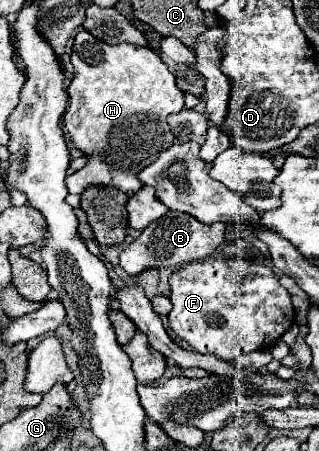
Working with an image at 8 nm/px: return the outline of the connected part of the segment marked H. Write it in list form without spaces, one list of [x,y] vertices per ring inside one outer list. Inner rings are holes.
[[[81,30],[75,36],[71,64],[75,68],[75,78],[67,88],[69,106],[63,114],[63,126],[71,142],[89,158],[89,164],[67,176],[69,194],[81,194],[91,184],[115,186],[125,194],[135,194],[141,188],[141,182],[137,180],[139,168],[155,162],[159,152],[167,150],[175,142],[175,136],[167,124],[167,116],[183,110],[183,92],[175,86],[175,76],[167,70],[155,50],[133,44],[107,46],[105,42],[93,38],[87,30]],[[77,70],[83,70],[83,74],[77,76]]]

